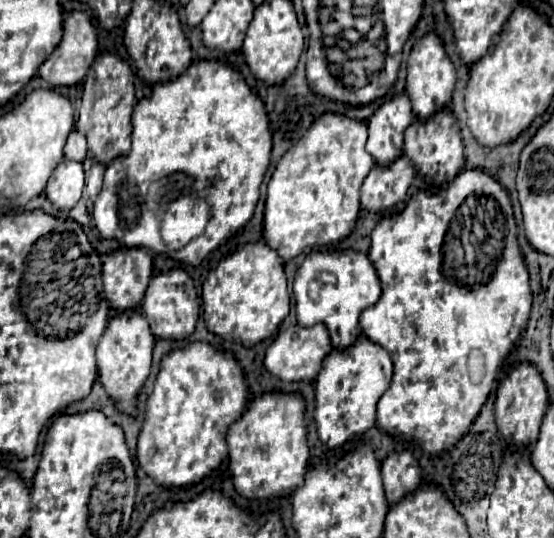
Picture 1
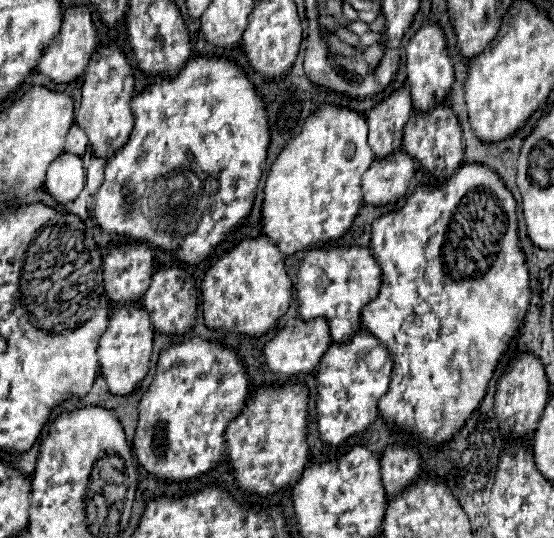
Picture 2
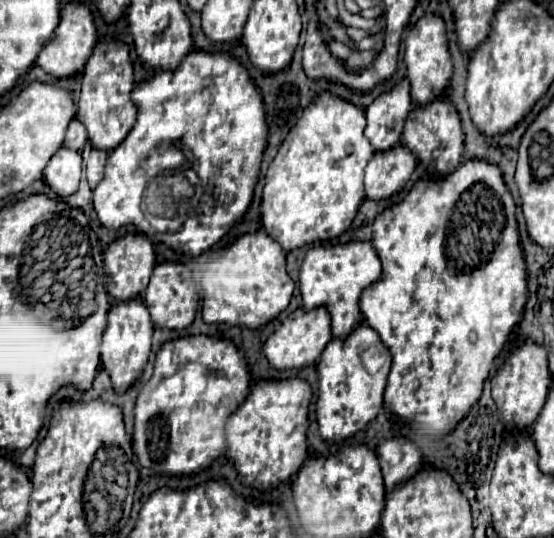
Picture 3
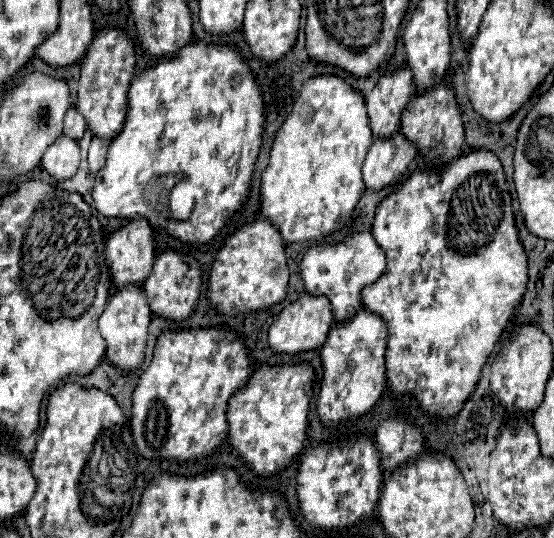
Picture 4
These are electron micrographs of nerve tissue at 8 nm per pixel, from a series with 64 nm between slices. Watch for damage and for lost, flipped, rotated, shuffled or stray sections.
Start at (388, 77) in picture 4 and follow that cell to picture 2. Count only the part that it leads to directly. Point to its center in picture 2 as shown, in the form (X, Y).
(386, 121)

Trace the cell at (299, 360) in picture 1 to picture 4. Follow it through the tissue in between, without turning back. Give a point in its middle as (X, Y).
(305, 326)

